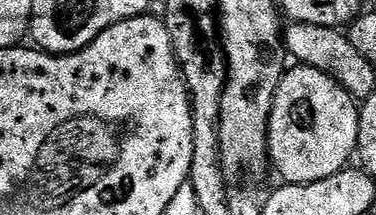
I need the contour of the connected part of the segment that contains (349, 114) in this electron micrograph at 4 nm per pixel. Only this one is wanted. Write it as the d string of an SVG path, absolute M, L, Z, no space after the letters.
M296 64L295 69L288 68L275 92L275 102L271 108L271 118L267 128L267 152L270 164L275 164L277 172L288 185L308 185L329 175L340 173L348 168L347 161L356 156L358 147L358 127L360 106L329 75L317 71L308 65Z

